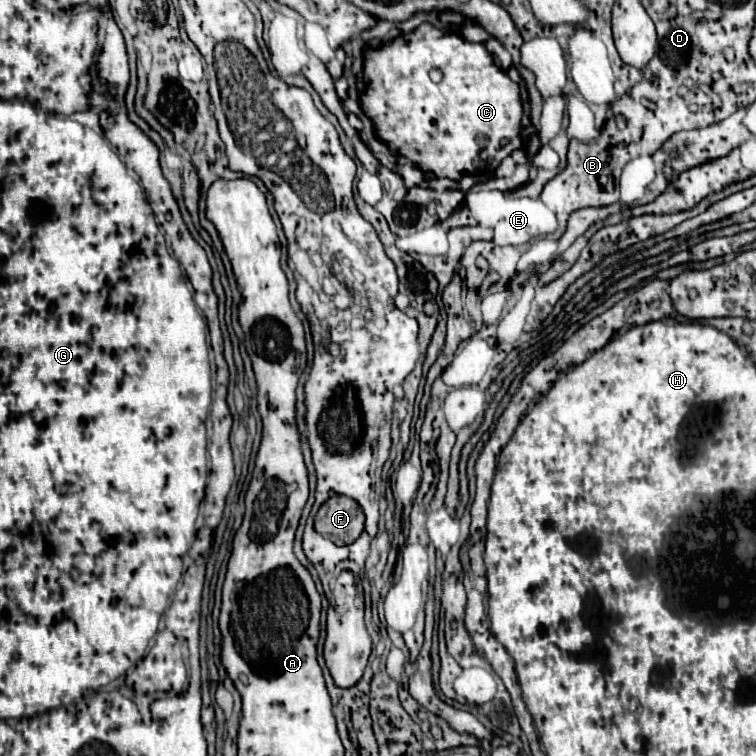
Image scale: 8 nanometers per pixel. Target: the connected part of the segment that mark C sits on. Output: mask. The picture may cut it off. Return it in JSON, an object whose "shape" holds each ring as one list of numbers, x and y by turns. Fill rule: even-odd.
{"shape":[[426,23,380,49,368,49,364,53,364,79,366,91,362,95,362,109,374,121,378,137,388,143,392,153,410,159,424,173,430,171,436,177,460,181,464,175,492,171,504,157,522,147,522,101,518,85,494,63,494,57,482,43,464,41,454,33,444,33],[432,69,442,71,440,83,432,83,428,75],[432,119,436,119,438,125,432,125]]}

